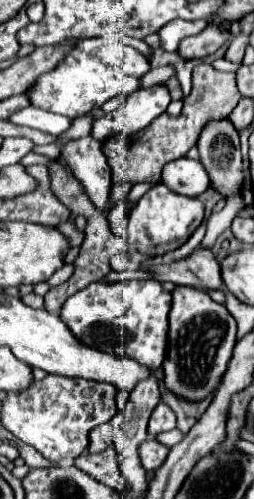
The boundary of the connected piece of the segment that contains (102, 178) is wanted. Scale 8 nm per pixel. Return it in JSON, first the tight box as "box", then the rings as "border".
{"box":[60,137,110,211],"border":[[[82,137],[66,141],[60,149],[60,157],[68,163],[74,177],[84,185],[88,197],[100,211],[106,209],[110,197],[110,167],[102,153],[102,143],[94,137]]]}

